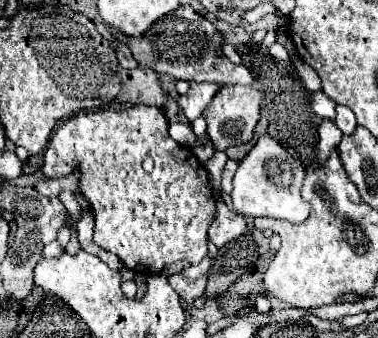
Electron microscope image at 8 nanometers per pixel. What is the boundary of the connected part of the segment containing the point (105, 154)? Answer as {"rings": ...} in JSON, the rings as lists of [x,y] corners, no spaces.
{"rings":[[[133,105],[121,111],[103,109],[77,113],[55,131],[43,153],[41,171],[47,177],[67,177],[75,171],[81,173],[79,191],[87,197],[95,217],[95,245],[115,253],[123,265],[133,271],[161,273],[165,265],[183,259],[197,265],[209,253],[207,229],[215,219],[215,199],[209,187],[207,169],[189,147],[183,147],[169,137],[167,127],[169,121],[163,111],[151,105]]]}

